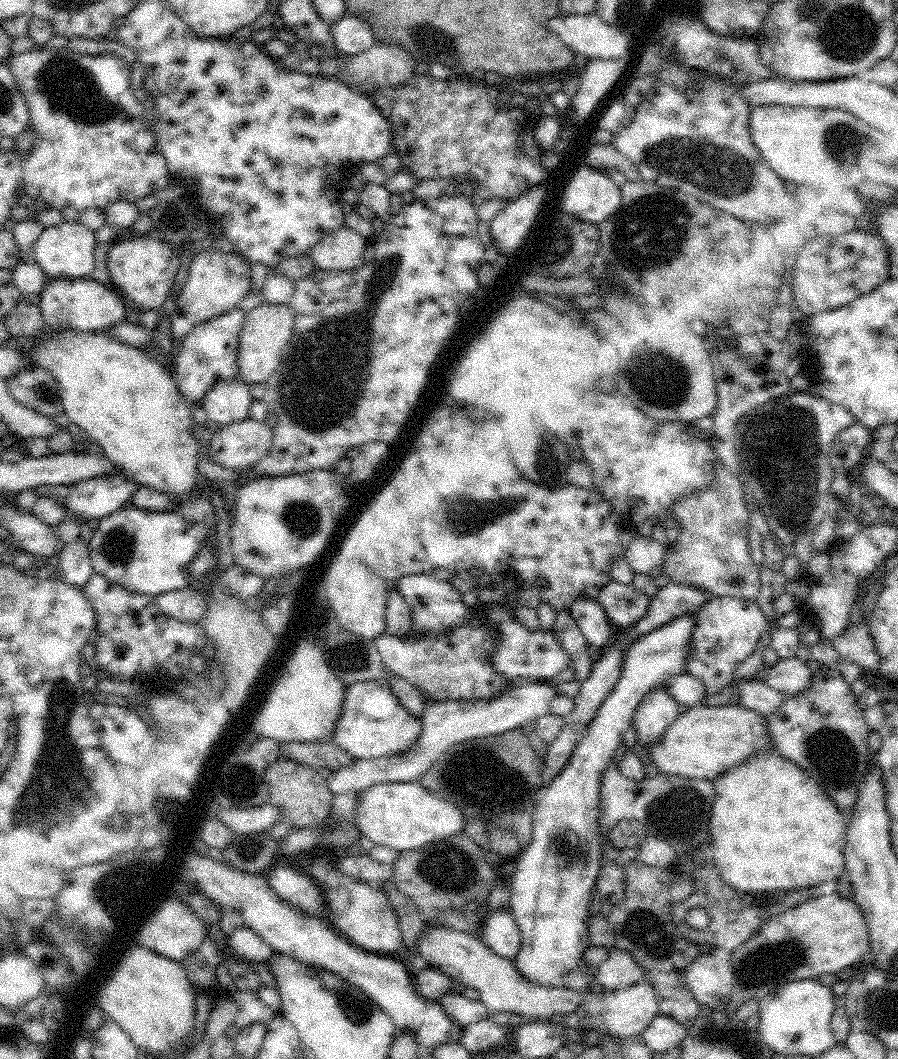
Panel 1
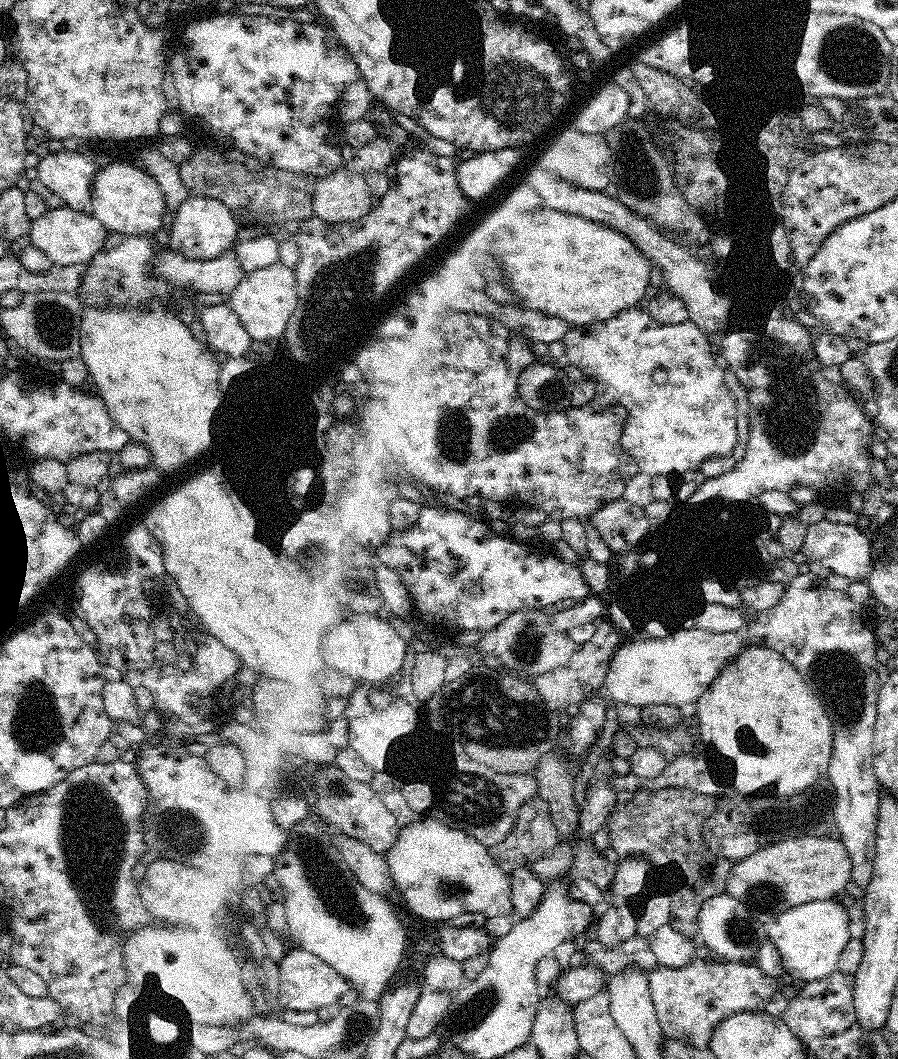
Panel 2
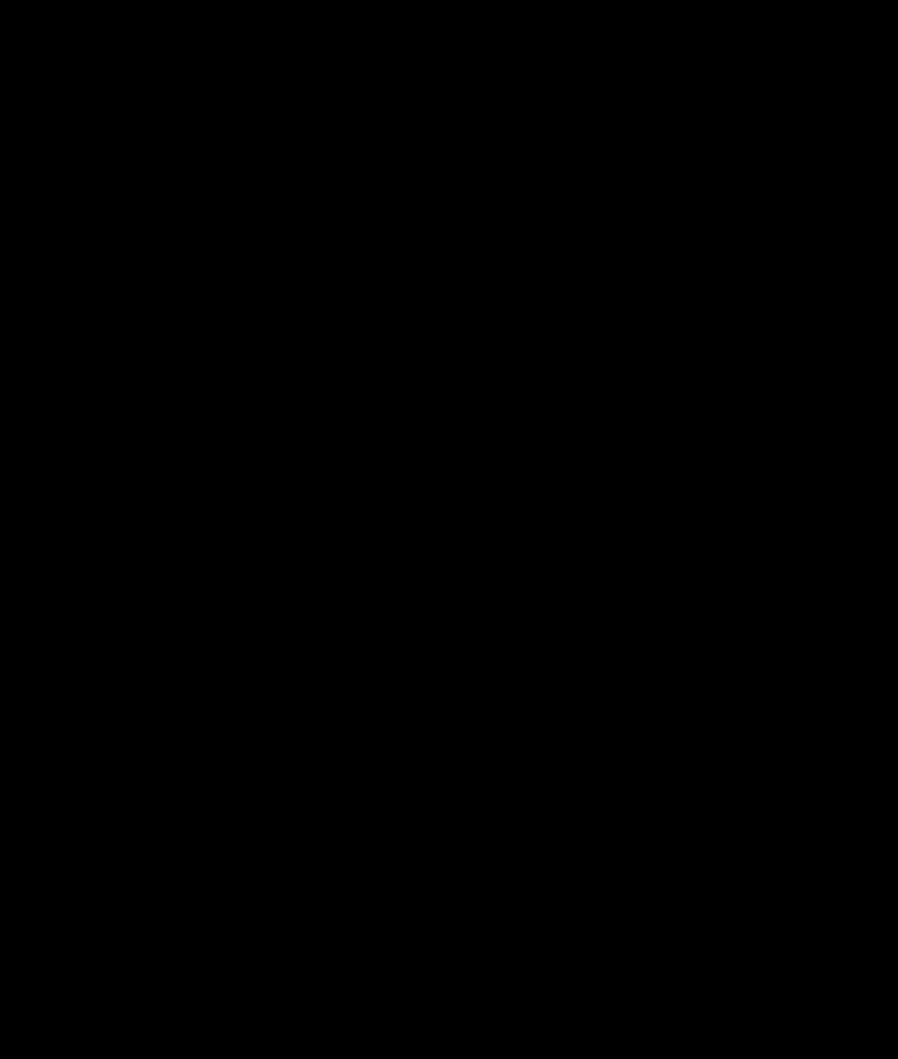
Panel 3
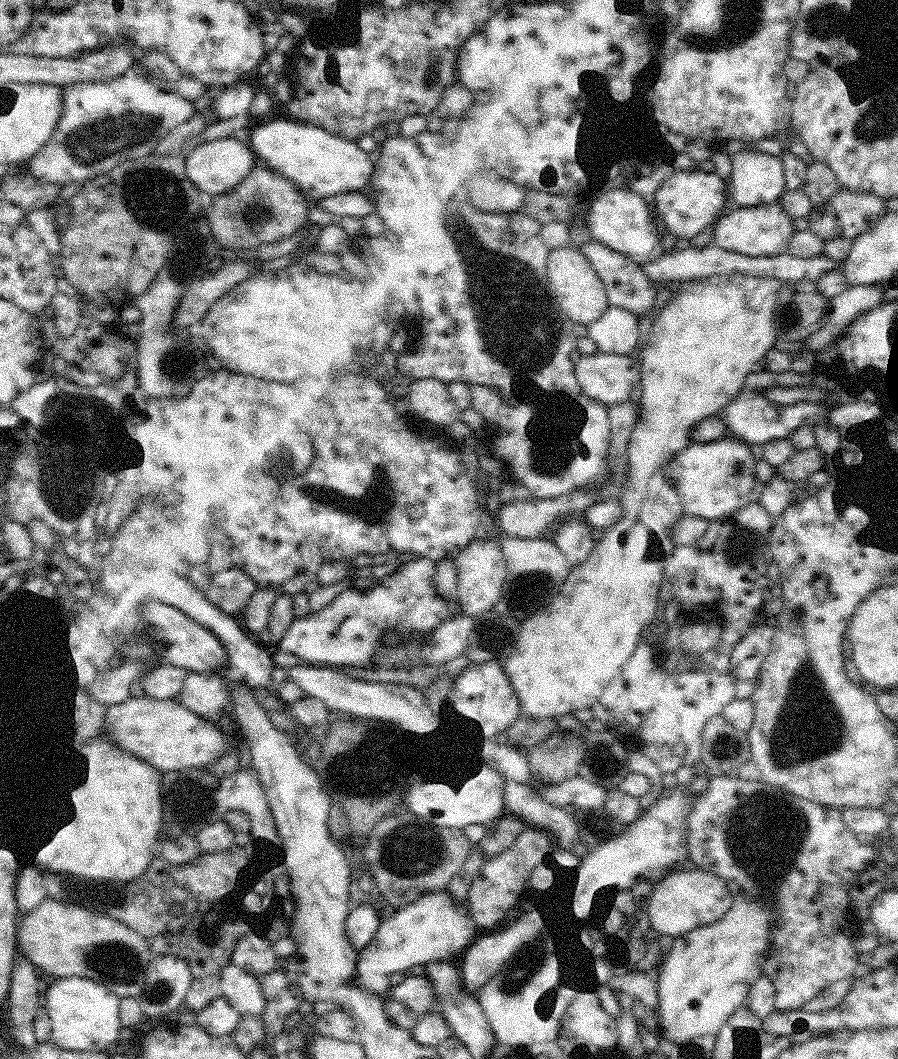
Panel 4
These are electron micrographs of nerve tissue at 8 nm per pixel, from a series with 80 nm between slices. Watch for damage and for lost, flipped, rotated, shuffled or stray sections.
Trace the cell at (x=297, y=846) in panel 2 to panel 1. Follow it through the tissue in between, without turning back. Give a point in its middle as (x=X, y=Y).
(x=343, y=1030)

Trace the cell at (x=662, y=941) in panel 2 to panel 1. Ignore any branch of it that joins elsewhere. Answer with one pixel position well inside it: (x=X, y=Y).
(x=663, y=1034)

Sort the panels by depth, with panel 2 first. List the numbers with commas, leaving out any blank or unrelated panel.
2, 4, 1

